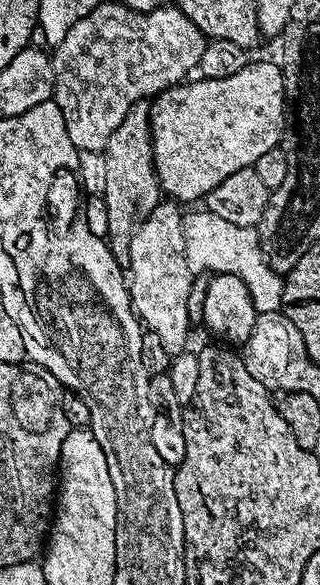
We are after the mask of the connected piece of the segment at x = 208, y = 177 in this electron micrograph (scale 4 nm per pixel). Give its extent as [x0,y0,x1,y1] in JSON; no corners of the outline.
[150,60,286,202]

